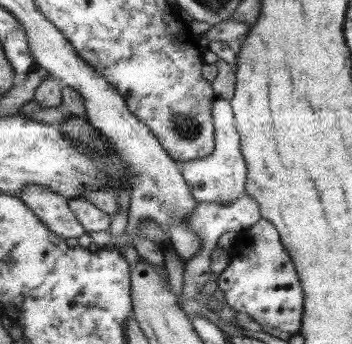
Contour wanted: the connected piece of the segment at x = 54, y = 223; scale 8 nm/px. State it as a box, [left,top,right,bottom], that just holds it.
[20,184,84,239]

